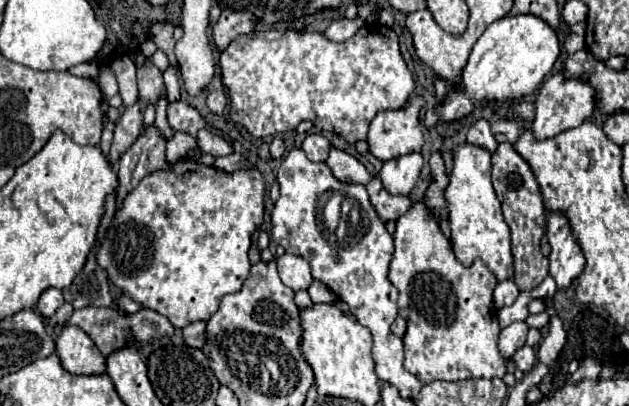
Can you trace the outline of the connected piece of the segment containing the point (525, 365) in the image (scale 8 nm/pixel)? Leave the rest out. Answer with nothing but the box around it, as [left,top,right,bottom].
[512,346,536,372]

